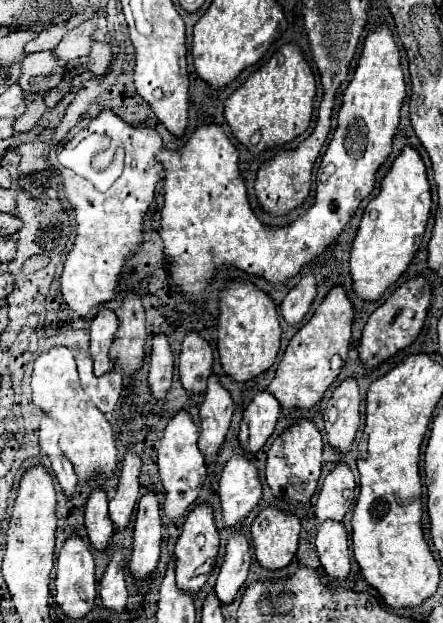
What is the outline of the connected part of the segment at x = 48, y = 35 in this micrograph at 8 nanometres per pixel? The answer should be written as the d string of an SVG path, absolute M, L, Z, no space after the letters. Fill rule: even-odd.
M52 25L52 27L44 29L44 31L40 33L40 37L36 37L34 41L30 41L30 43L26 45L26 51L28 51L28 53L52 51L52 49L56 47L56 35L58 35L58 43L60 43L60 39L64 37L64 33L66 33L66 29L56 29L56 25Z

